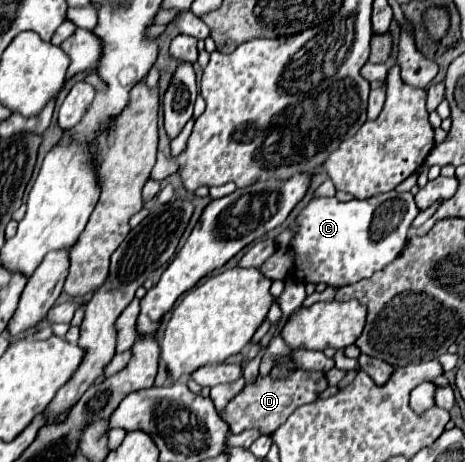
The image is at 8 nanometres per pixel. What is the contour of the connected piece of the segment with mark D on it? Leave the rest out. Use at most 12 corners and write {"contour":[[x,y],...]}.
{"contour":[[296,369],[216,385],[210,399],[238,435],[272,435],[296,407],[328,387]]}

